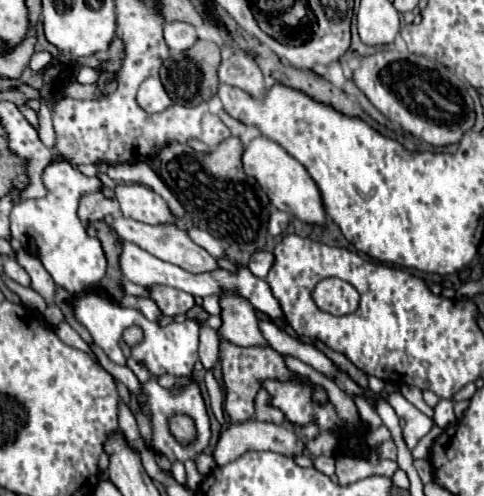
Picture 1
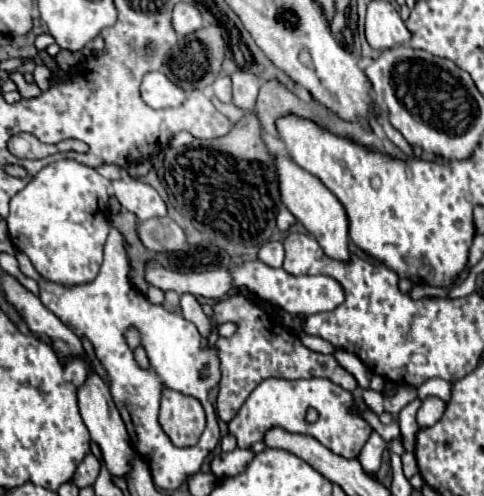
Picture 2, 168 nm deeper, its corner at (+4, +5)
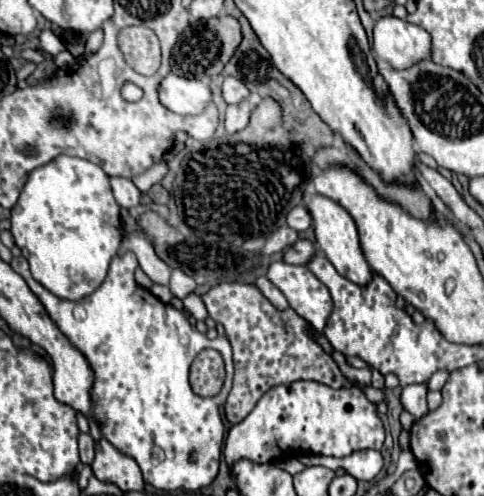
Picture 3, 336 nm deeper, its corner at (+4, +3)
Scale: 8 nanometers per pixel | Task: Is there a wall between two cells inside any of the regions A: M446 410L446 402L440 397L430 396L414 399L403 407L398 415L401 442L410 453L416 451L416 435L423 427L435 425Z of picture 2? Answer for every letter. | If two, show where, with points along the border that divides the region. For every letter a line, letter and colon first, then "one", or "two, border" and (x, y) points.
A: two, border (421, 399), (414, 415), (415, 424), (419, 428)

